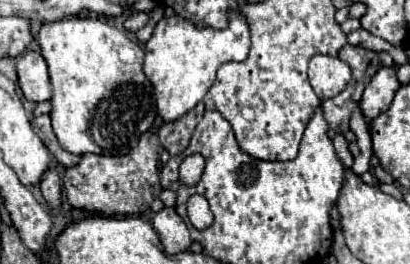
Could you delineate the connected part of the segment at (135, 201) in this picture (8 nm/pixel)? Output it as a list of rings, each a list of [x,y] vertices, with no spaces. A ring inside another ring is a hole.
[[[144,132],[140,136],[138,152],[132,150],[132,154],[126,156],[102,156],[102,154],[84,154],[80,164],[66,168],[66,174],[62,178],[62,186],[66,192],[66,200],[74,208],[82,208],[96,214],[142,214],[148,210],[154,198],[158,198],[162,186],[158,180],[158,154],[160,154],[160,142],[154,132]],[[144,140],[148,140],[148,150],[144,148]],[[146,172],[148,172],[148,184],[146,184]]]

